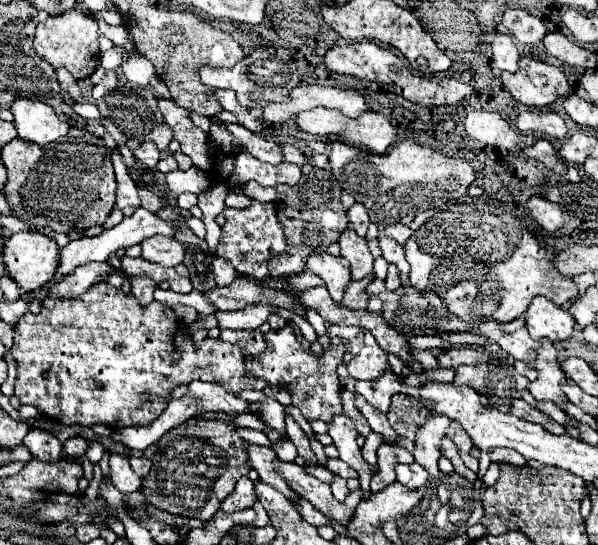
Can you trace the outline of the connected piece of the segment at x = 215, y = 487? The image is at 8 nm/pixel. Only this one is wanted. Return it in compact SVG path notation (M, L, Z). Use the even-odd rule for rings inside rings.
M211 416L209 420L205 418L191 418L181 426L171 428L167 434L157 444L157 452L151 458L151 472L143 480L141 490L145 492L147 504L153 504L155 508L175 514L175 516L185 516L185 518L199 518L207 522L221 506L221 502L233 492L235 482L241 476L247 476L251 470L251 460L247 456L247 442L235 434L237 426L231 422L231 416ZM147 490L173 490L171 496L163 494L147 494Z

